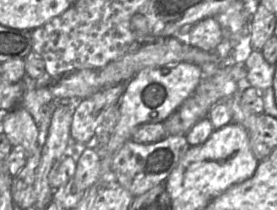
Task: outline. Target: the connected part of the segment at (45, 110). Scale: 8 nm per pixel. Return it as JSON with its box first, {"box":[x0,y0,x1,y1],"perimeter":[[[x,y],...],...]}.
{"box":[21,74,61,150],"perimeter":[[[27,74],[22,78],[25,91],[21,101],[23,106],[33,117],[38,128],[38,142],[40,150],[46,141],[48,130],[55,108],[60,104],[61,99],[55,98],[47,87],[36,87],[36,79]]]}

